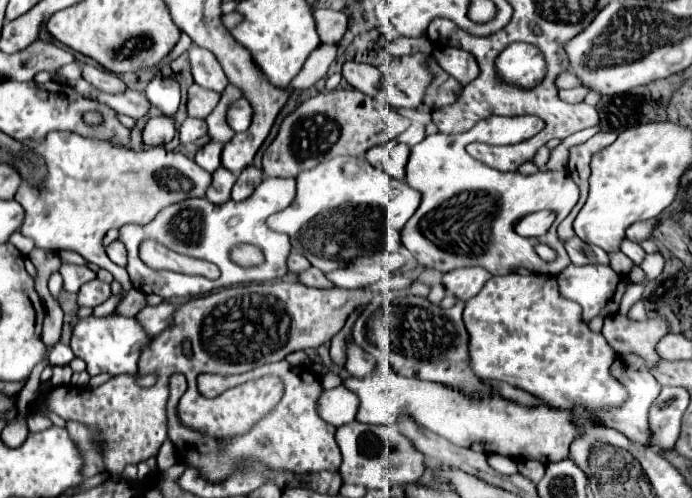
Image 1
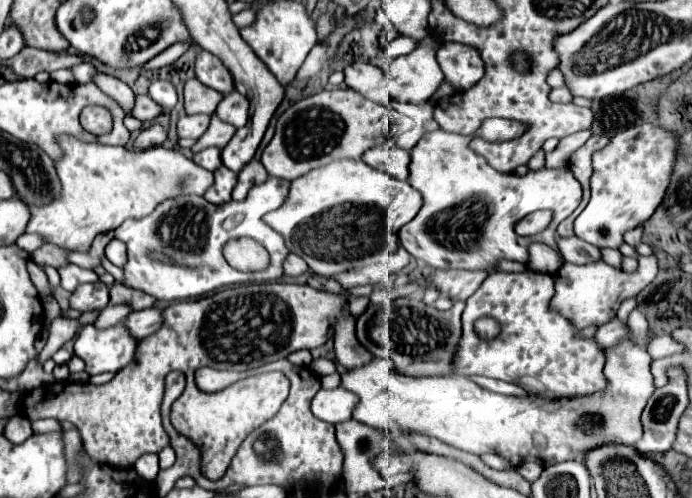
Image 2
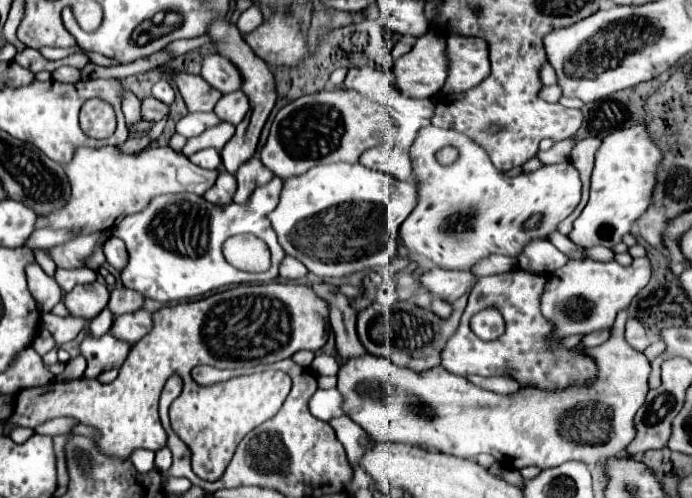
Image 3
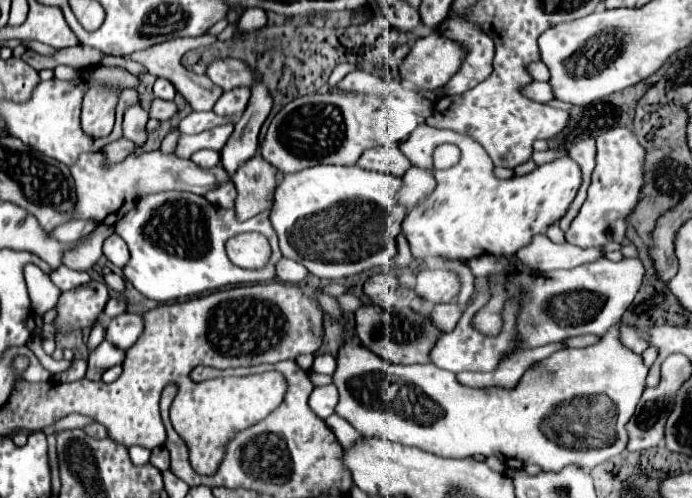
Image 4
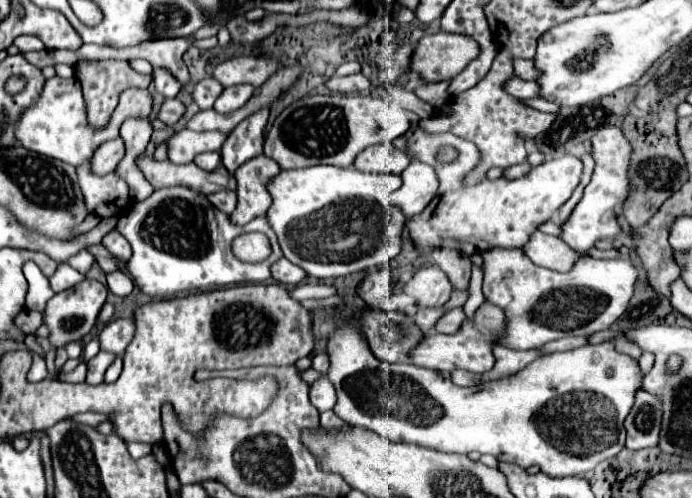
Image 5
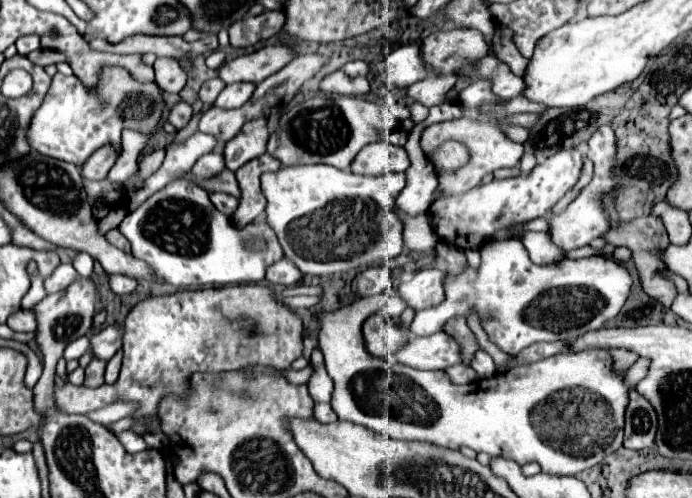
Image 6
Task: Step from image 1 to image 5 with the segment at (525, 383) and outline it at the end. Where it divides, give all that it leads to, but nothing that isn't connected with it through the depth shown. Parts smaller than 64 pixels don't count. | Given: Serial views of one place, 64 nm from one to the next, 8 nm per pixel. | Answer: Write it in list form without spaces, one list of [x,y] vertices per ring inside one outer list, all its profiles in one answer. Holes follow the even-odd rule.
[[[482,304],[474,316],[474,320],[466,320],[464,326],[456,334],[430,334],[420,340],[420,344],[410,354],[410,364],[424,366],[440,372],[450,372],[456,368],[470,370],[470,372],[488,372],[494,366],[492,356],[492,344],[496,344],[496,334],[500,334],[504,328],[504,314],[500,308],[492,304]]]

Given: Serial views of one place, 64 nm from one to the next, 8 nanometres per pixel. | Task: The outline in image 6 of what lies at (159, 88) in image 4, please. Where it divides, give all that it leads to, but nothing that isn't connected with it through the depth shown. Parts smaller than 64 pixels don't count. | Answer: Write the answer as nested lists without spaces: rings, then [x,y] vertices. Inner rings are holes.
[[[158,58],[154,62],[156,84],[164,92],[180,92],[186,86],[186,72],[180,68],[176,58]]]

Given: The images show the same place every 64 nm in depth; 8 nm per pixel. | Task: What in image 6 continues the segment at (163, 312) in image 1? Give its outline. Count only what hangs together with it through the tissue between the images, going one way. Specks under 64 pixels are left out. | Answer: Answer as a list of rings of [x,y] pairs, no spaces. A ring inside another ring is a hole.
[[[104,326],[96,334],[92,334],[90,350],[92,350],[94,358],[108,362],[114,356],[114,352],[122,346],[122,334],[124,334],[124,330],[116,328],[116,326]]]

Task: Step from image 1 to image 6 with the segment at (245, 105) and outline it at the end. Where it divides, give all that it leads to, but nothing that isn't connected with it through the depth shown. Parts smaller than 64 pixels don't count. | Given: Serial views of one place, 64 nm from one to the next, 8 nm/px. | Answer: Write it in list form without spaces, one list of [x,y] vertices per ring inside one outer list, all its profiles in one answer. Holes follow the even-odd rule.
[[[236,82],[236,84],[228,84],[216,98],[216,106],[220,108],[238,108],[242,106],[254,92],[256,84],[250,82]]]

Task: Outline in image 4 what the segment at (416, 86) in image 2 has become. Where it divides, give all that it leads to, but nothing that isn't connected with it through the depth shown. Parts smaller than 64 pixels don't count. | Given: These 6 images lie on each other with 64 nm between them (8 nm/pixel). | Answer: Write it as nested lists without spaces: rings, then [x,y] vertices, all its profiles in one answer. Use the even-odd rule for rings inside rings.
[[[428,34],[418,38],[410,54],[400,64],[400,76],[414,82],[418,90],[436,90],[444,86],[460,68],[466,48],[444,34]]]

